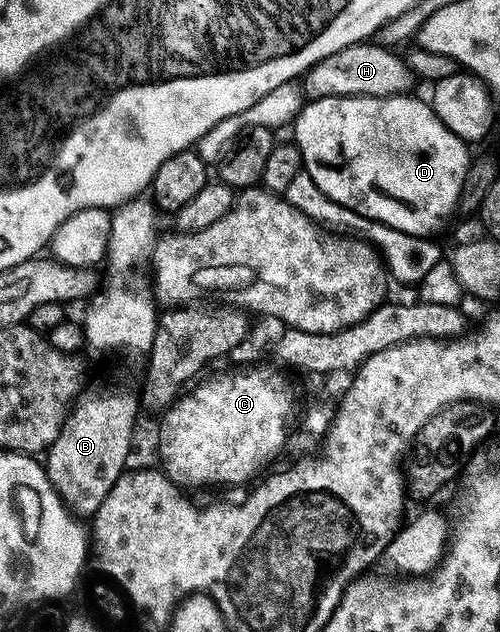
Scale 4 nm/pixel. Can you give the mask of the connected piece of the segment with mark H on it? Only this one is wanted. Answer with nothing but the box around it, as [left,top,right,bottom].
[303,42,415,100]

